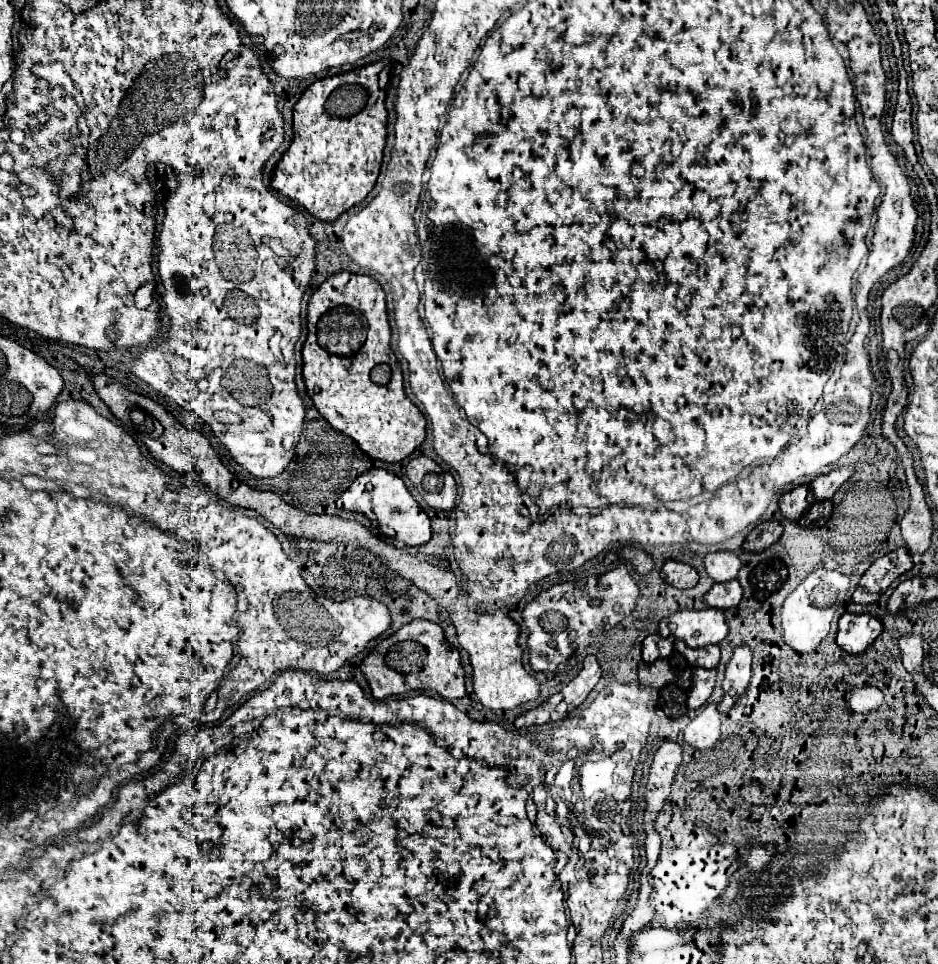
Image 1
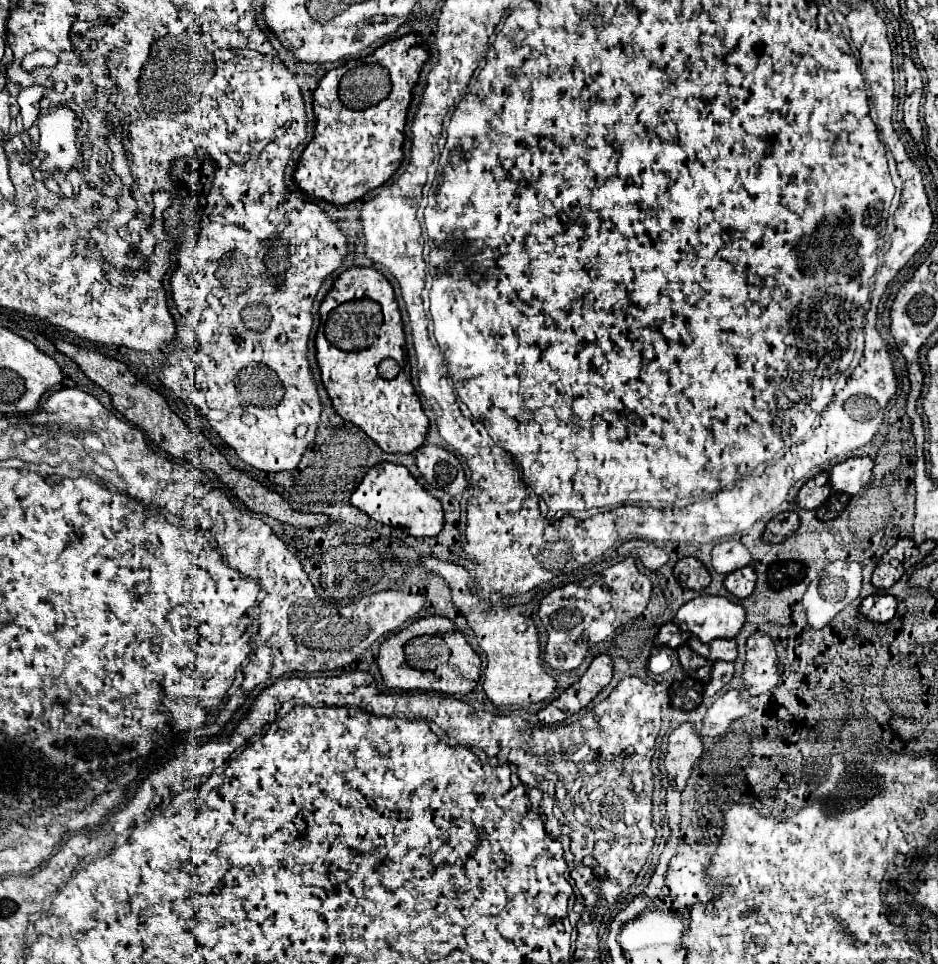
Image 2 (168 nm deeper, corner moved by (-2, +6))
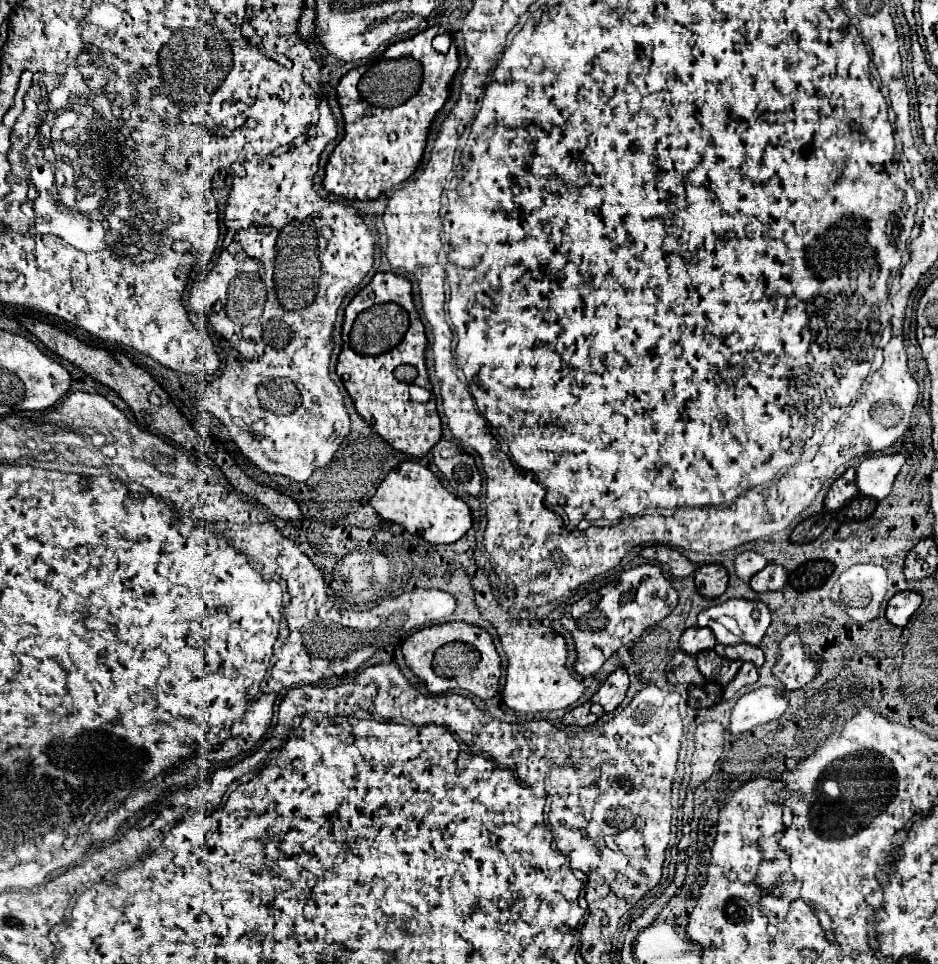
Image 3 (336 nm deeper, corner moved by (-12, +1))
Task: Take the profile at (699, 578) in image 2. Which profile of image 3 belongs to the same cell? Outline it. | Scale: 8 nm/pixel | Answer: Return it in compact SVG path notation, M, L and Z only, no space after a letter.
M702 565L694 573L696 591L704 597L720 597L728 585L728 573L722 565Z

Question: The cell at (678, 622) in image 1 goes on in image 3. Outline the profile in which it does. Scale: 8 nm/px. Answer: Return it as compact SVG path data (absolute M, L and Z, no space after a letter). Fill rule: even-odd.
M728 599L726 603L712 605L698 615L698 627L710 627L716 641L722 645L758 645L770 621L770 611L764 603L746 599ZM736 625L738 633L734 629Z

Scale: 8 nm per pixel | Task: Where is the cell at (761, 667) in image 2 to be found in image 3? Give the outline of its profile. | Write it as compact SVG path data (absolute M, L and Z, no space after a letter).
M788 633L780 641L780 657L772 667L772 675L784 685L784 691L794 691L804 687L818 671L812 657L802 649L800 637Z

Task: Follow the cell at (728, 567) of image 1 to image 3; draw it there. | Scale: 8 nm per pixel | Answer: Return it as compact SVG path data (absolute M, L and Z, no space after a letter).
M744 551L744 553L736 555L736 559L734 559L736 575L738 575L738 579L742 579L742 581L746 581L746 583L748 583L748 579L750 579L752 575L756 575L764 565L768 565L766 559L764 559L764 555L760 555L760 553L756 553L756 551Z

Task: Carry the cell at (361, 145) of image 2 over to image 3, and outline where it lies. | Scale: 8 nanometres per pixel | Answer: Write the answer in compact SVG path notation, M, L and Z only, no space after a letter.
M432 27L418 33L416 51L406 53L408 59L416 59L416 63L420 63L420 91L416 91L416 95L412 95L412 99L408 99L404 107L376 111L376 107L360 103L360 99L356 99L356 79L360 79L360 67L348 71L340 79L336 97L344 117L344 139L336 145L326 163L322 187L328 193L356 201L372 201L386 189L406 181L416 171L426 147L428 127L448 99L448 83L458 69L456 45L452 45L446 55L438 53L430 45L432 37L438 33L444 33L444 29Z

